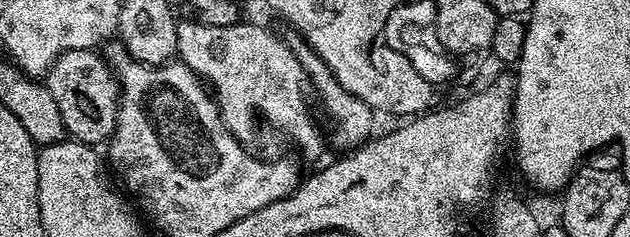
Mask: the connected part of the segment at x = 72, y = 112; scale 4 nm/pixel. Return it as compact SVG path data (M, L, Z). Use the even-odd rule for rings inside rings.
M92 49L65 50L57 55L43 79L63 116L66 135L86 144L104 143L117 126L119 83L104 57L93 55Z

